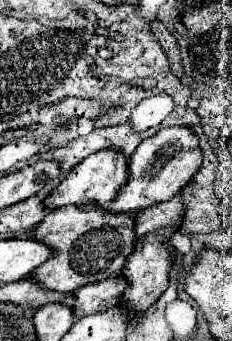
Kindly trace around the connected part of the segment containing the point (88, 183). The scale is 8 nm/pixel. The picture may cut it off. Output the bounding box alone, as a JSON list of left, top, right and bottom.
[42,151,128,209]

